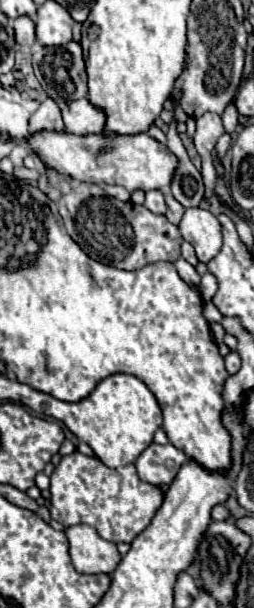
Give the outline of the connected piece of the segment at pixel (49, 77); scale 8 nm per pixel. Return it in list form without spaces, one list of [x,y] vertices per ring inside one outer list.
[[[70,42],[62,48],[40,48],[34,52],[32,62],[38,82],[58,104],[70,104],[86,96],[88,76],[80,44]]]

